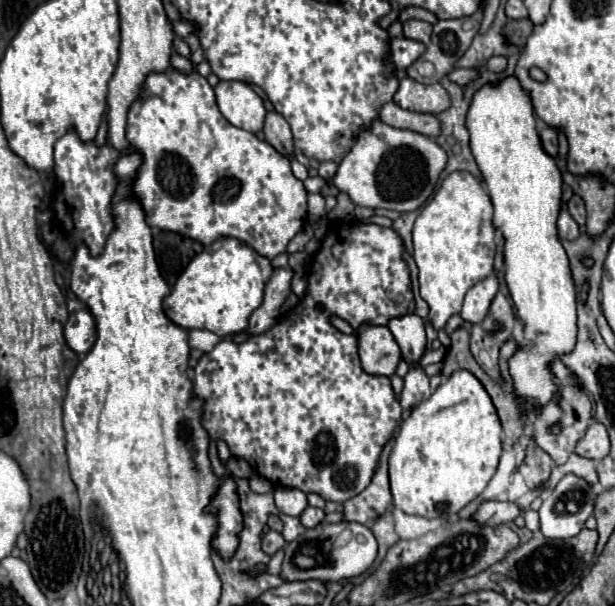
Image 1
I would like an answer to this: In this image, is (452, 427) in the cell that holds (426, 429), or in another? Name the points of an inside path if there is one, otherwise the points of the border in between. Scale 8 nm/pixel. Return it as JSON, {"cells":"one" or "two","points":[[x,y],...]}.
{"cells":"one","points":[[439,423]]}

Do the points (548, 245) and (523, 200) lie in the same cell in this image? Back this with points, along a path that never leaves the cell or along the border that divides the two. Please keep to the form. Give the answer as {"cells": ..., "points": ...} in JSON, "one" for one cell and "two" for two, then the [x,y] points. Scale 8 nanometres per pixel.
{"cells":"one","points":[[529,226]]}

